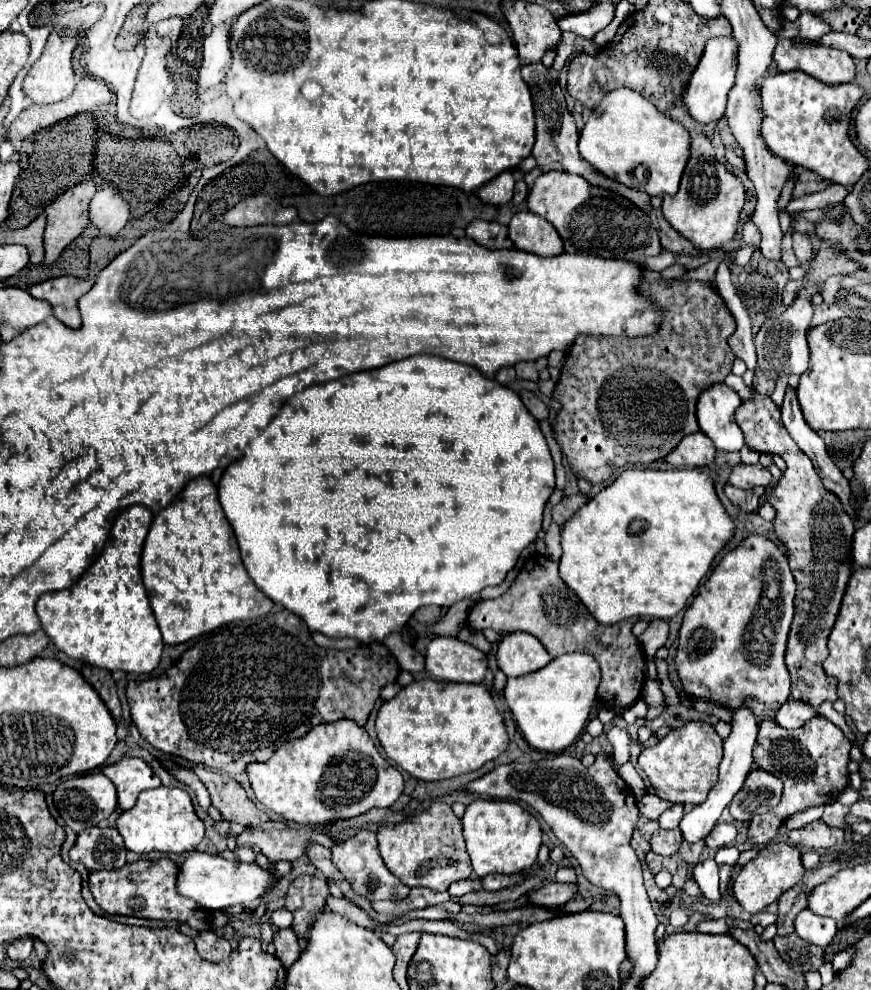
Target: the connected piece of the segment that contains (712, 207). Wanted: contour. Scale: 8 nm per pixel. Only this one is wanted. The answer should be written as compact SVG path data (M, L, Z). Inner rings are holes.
M689 158L681 178L679 192L675 196L663 196L665 220L687 240L701 248L719 250L729 242L739 228L739 210L745 202L743 182L731 174L715 158Z

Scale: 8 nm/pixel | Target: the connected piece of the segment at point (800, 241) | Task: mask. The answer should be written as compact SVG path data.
M799 232L793 234L793 250L795 250L797 258L803 264L809 264L809 260L811 260L811 242L809 242L807 234L799 234Z

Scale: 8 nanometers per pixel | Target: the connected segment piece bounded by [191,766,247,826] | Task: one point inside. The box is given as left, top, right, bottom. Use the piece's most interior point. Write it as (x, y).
(227, 794)

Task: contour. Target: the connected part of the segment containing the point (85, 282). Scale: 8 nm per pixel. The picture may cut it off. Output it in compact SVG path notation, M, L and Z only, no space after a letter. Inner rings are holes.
M59 276L35 284L29 288L31 296L41 298L53 306L53 314L69 328L81 326L81 316L77 300L91 290L95 278L77 278L77 276Z

